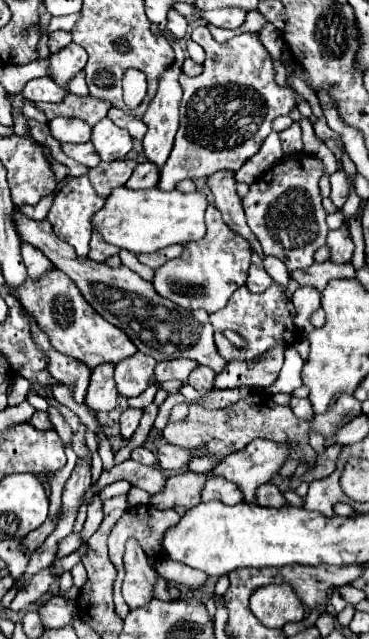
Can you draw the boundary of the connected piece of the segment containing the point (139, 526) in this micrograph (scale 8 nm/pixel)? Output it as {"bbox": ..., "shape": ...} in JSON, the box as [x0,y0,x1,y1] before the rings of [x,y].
{"bbox":[107,505,181,619],"shape":[[[143,505],[143,507],[127,509],[127,511],[123,513],[123,517],[121,517],[121,519],[115,523],[115,527],[111,529],[107,545],[109,545],[109,559],[111,559],[111,563],[113,563],[115,569],[117,569],[117,579],[115,579],[115,587],[113,587],[113,591],[115,591],[115,611],[117,611],[123,619],[125,619],[125,615],[129,613],[129,607],[127,607],[127,603],[124,602],[121,595],[122,582],[125,576],[123,555],[127,537],[135,537],[141,545],[145,545],[145,553],[149,553],[151,557],[159,557],[159,555],[161,555],[161,537],[163,537],[163,533],[165,533],[169,527],[177,525],[179,519],[181,519],[181,515],[179,515],[175,509],[159,511],[159,509],[151,507],[151,505]]]}

